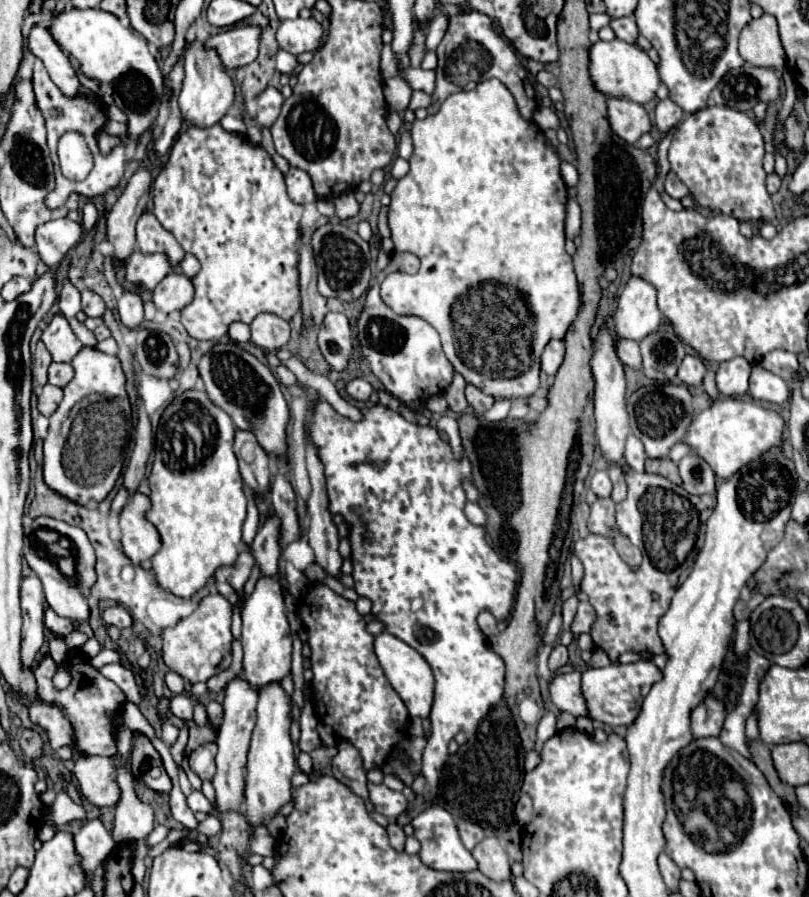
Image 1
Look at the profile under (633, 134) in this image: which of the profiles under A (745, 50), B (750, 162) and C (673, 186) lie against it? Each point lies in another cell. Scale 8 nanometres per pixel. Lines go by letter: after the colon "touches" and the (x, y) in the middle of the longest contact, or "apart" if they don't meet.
A: apart
B: apart
C: apart

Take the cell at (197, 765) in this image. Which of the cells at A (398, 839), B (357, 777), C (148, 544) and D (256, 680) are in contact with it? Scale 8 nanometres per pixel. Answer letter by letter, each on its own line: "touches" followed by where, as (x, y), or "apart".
A: apart
B: apart
C: apart
D: apart

